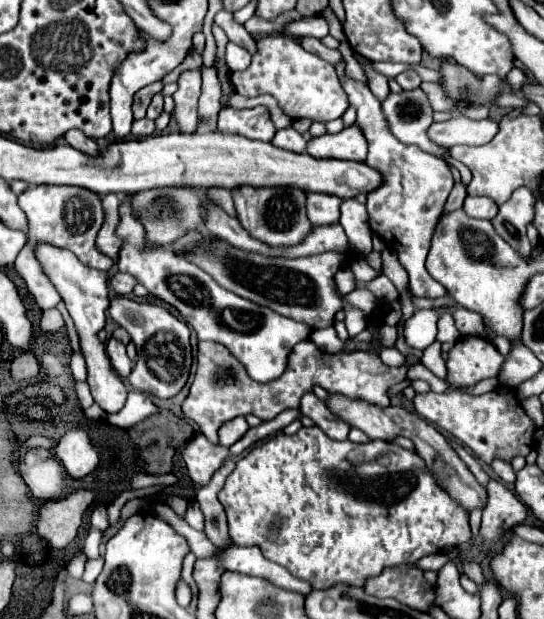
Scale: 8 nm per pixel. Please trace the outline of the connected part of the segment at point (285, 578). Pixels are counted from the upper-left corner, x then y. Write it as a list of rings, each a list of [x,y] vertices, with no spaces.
[[[233,546],[231,550],[225,552],[225,556],[221,560],[227,570],[237,570],[237,572],[251,574],[251,576],[261,576],[265,580],[273,580],[273,584],[279,584],[281,588],[285,586],[287,590],[295,590],[301,594],[307,594],[311,590],[311,584],[307,580],[299,580],[287,568],[267,560],[261,554],[261,550],[255,546],[251,546],[251,548]]]

